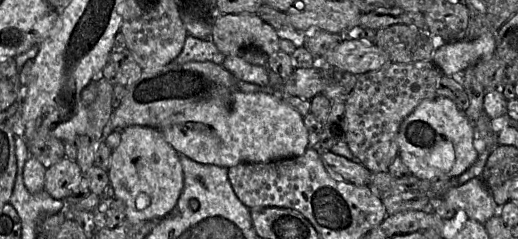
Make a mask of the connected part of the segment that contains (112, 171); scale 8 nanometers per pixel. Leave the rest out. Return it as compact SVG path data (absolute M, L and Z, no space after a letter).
M133 125L123 129L107 171L110 193L124 203L126 219L131 222L158 220L167 216L176 207L184 188L179 153L155 127Z

